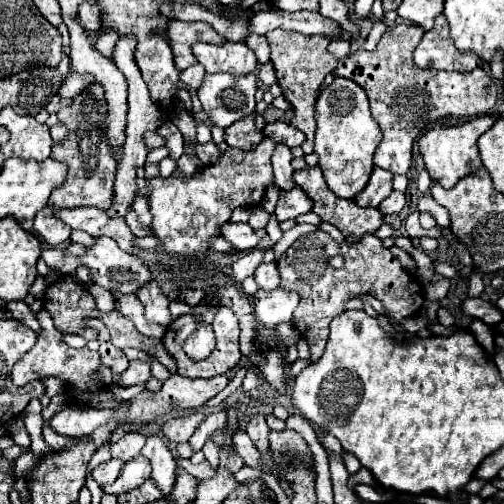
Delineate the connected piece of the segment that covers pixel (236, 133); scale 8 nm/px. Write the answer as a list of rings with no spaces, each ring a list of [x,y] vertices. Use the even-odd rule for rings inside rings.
[[[253,112],[237,120],[237,124],[231,124],[229,128],[225,128],[225,142],[231,148],[241,148],[241,150],[255,148],[265,136],[263,128],[265,128],[263,116]]]

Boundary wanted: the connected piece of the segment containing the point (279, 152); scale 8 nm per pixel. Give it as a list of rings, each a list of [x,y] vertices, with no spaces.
[[[277,146],[273,156],[271,156],[271,166],[273,166],[273,176],[275,176],[275,186],[279,190],[289,190],[293,188],[293,166],[291,166],[291,152],[285,146]]]

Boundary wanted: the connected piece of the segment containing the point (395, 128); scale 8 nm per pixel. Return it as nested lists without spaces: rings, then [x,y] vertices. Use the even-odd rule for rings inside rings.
[[[397,22],[387,26],[383,38],[373,52],[353,50],[339,58],[333,76],[343,76],[365,88],[371,102],[371,112],[379,120],[383,142],[375,152],[375,166],[385,168],[393,174],[407,174],[413,156],[413,140],[429,124],[445,116],[475,118],[491,112],[497,100],[497,88],[487,72],[477,66],[471,72],[449,72],[449,70],[421,70],[415,66],[411,52],[417,48],[423,30],[419,26]]]

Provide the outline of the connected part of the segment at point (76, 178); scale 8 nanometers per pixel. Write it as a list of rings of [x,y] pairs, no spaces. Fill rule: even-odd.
[[[91,84],[81,92],[69,108],[63,108],[59,114],[59,122],[67,126],[67,136],[61,144],[53,144],[51,156],[55,160],[69,164],[67,180],[61,188],[53,190],[49,196],[49,206],[55,208],[79,208],[93,206],[99,210],[107,210],[113,204],[113,180],[115,180],[115,160],[109,152],[109,144],[105,144],[105,98],[101,84]]]

